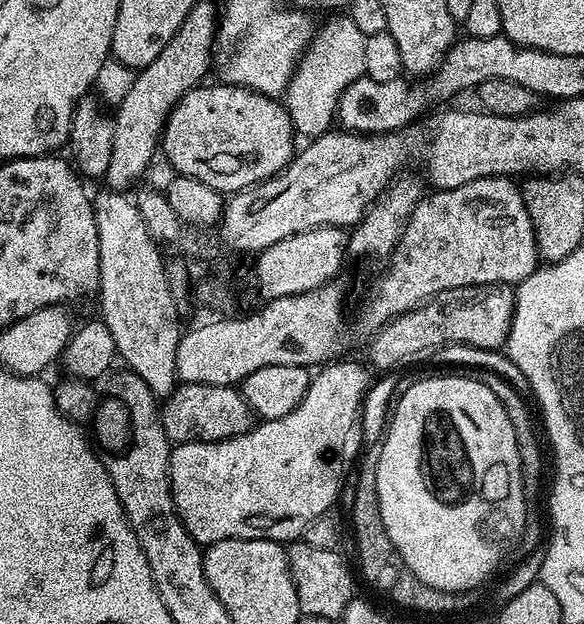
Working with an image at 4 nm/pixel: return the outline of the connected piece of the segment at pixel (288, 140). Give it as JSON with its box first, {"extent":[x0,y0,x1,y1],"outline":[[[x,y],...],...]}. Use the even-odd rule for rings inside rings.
{"extent":[159,85,295,196],"outline":[[[209,85],[187,91],[169,113],[159,147],[163,158],[165,154],[177,174],[203,180],[225,196],[274,178],[295,153],[295,131],[286,107],[276,97],[245,86]]]}

